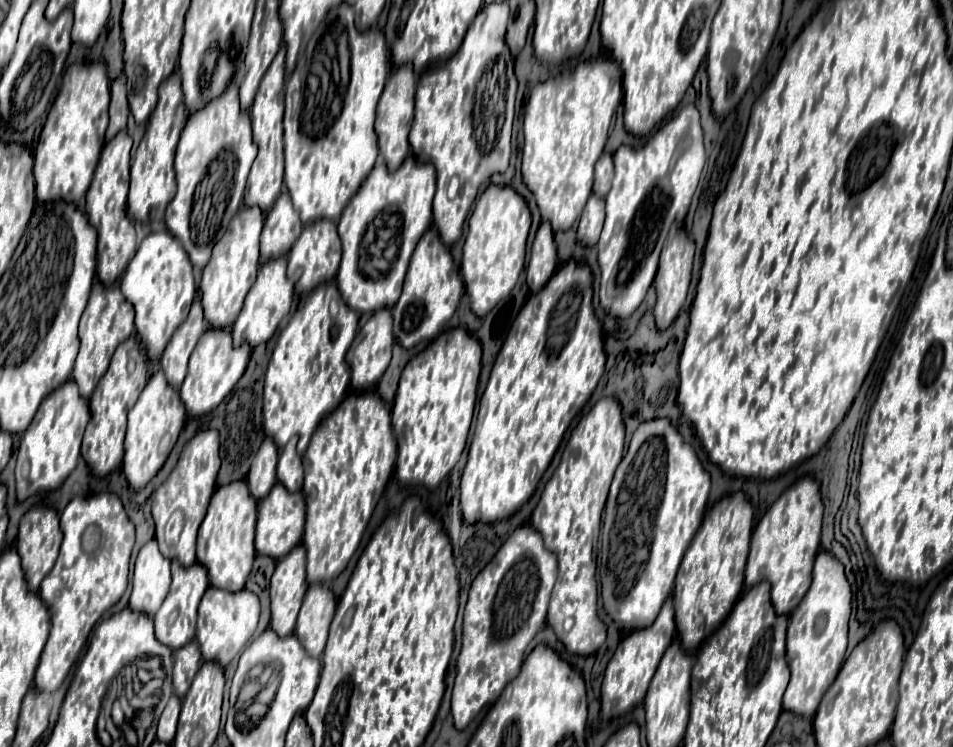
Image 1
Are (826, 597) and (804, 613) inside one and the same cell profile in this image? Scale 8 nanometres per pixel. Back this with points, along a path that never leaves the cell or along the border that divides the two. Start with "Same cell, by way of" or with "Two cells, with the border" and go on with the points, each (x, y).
Same cell, by way of (815, 606)

